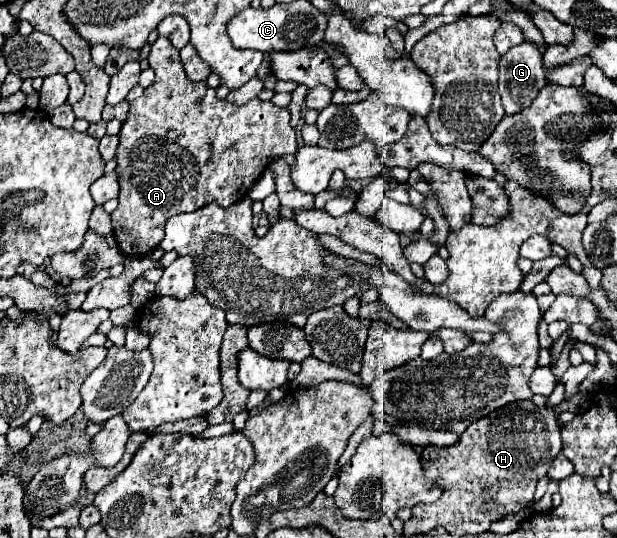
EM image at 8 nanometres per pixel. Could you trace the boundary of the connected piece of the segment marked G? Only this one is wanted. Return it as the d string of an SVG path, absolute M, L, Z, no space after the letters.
M524 41L502 55L500 97L506 115L514 115L530 107L546 83L548 81L542 67L542 53L534 43Z

